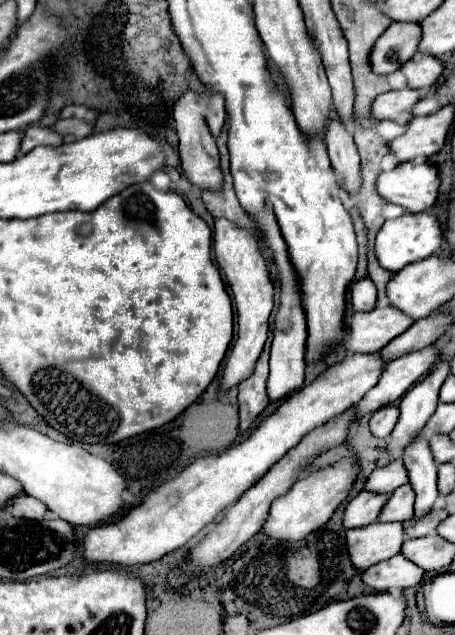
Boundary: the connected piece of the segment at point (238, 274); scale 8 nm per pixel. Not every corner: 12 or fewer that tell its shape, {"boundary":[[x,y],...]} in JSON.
{"boundary":[[217,218],[215,260],[239,338],[221,390],[253,374],[273,310],[259,236]]}

